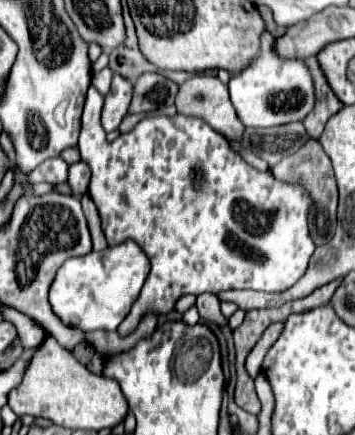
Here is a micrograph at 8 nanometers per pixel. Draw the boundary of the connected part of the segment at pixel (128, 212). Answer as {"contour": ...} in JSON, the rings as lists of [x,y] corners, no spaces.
{"contour":[[[89,86],[87,90],[87,98],[85,98],[85,108],[83,108],[83,120],[81,120],[81,136],[79,136],[79,152],[81,152],[81,160],[85,160],[93,172],[91,176],[91,184],[89,184],[89,196],[93,198],[99,216],[101,216],[101,228],[105,232],[107,238],[107,246],[117,246],[121,242],[125,242],[127,238],[131,238],[133,242],[137,242],[141,246],[141,250],[147,254],[149,262],[151,262],[151,272],[145,280],[145,286],[137,298],[137,302],[133,304],[129,316],[121,322],[121,326],[117,328],[119,336],[129,336],[141,322],[143,316],[147,314],[169,314],[175,310],[175,304],[181,296],[193,294],[219,294],[225,290],[263,290],[263,292],[279,292],[279,290],[287,290],[289,286],[293,286],[307,270],[307,262],[315,250],[315,244],[309,236],[309,228],[307,228],[307,214],[309,214],[309,206],[311,200],[307,196],[307,192],[301,186],[291,186],[285,184],[281,180],[275,180],[273,176],[269,176],[269,172],[259,172],[253,166],[249,166],[247,162],[243,162],[239,158],[237,152],[231,150],[229,142],[225,138],[221,138],[221,134],[217,134],[209,124],[205,124],[201,118],[193,118],[193,116],[183,116],[183,114],[175,114],[175,116],[147,116],[143,118],[133,132],[121,134],[115,142],[107,142],[106,132],[101,125],[101,110],[103,107],[103,95],[97,92],[95,86]]]}

